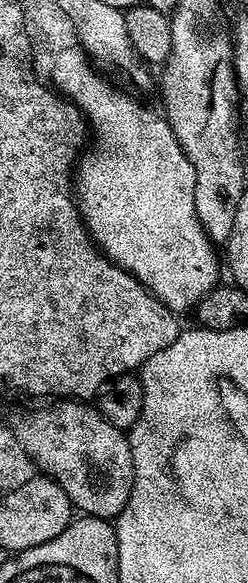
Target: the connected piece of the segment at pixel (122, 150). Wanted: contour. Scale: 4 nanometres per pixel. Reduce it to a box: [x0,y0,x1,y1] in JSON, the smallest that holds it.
[50,45,222,312]

